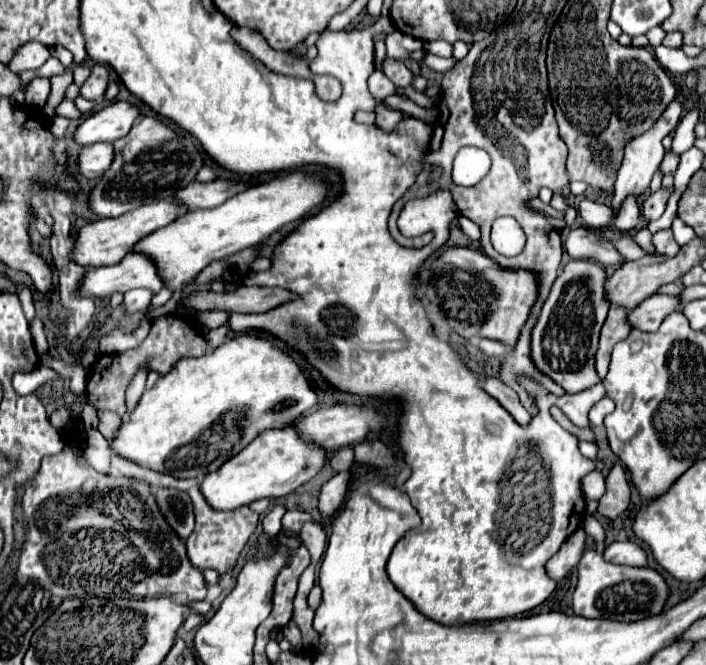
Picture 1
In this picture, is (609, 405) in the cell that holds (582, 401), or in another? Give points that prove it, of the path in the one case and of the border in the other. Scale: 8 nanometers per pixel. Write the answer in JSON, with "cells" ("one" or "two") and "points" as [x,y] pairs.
{"cells":"two","points":[[590,427],[588,415],[591,408],[599,400],[606,397]]}

